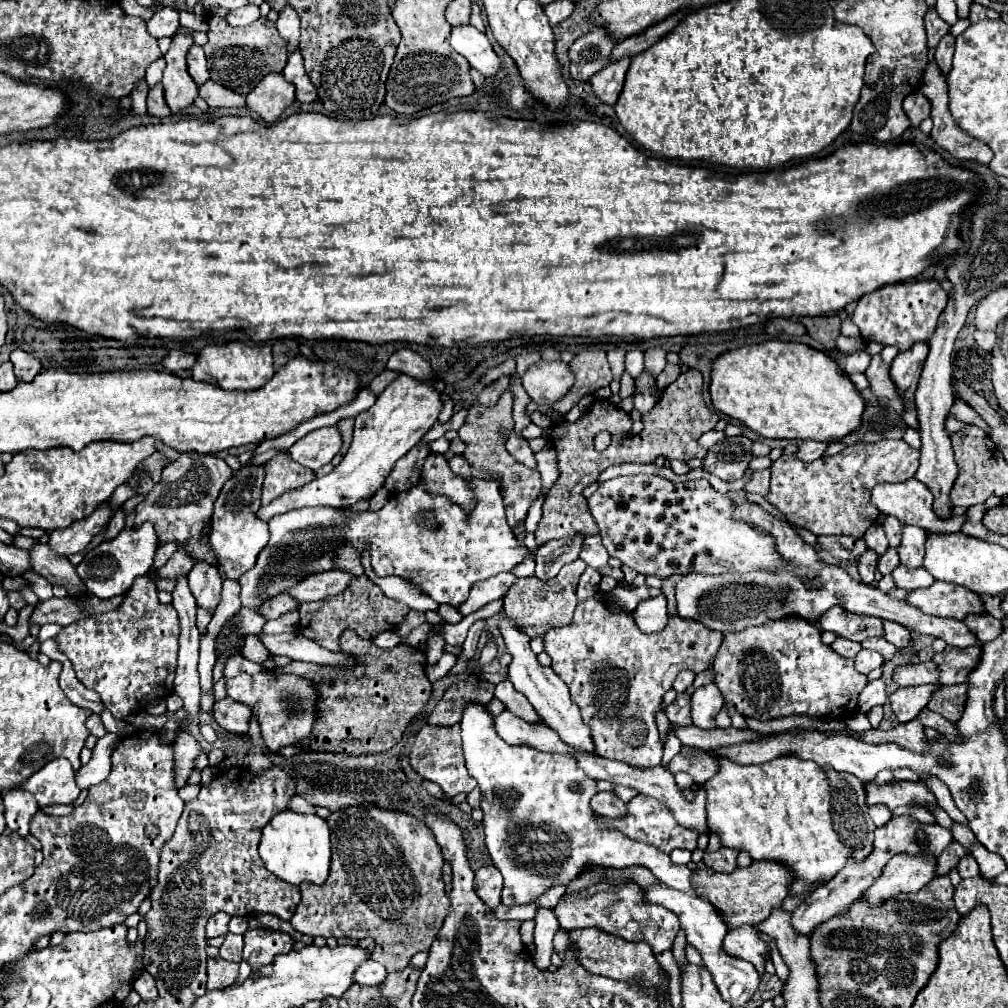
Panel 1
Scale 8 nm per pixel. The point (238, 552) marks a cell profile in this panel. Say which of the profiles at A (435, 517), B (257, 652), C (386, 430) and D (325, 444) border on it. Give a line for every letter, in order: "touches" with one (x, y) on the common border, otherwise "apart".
A: touches (267, 540)
B: apart
C: touches (259, 517)
D: apart

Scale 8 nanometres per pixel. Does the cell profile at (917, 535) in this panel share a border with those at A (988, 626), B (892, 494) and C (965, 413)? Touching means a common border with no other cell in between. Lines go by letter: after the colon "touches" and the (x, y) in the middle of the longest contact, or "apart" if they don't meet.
A: apart
B: touches (917, 526)
C: apart

